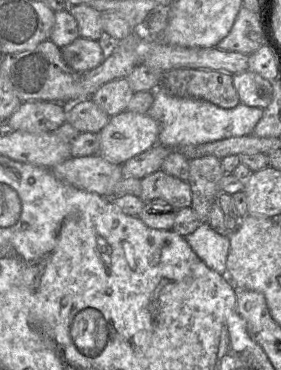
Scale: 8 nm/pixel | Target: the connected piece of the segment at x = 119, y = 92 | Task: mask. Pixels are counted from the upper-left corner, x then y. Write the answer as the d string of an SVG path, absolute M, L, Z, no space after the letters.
M124 77L103 84L90 98L112 117L127 110L134 93Z

